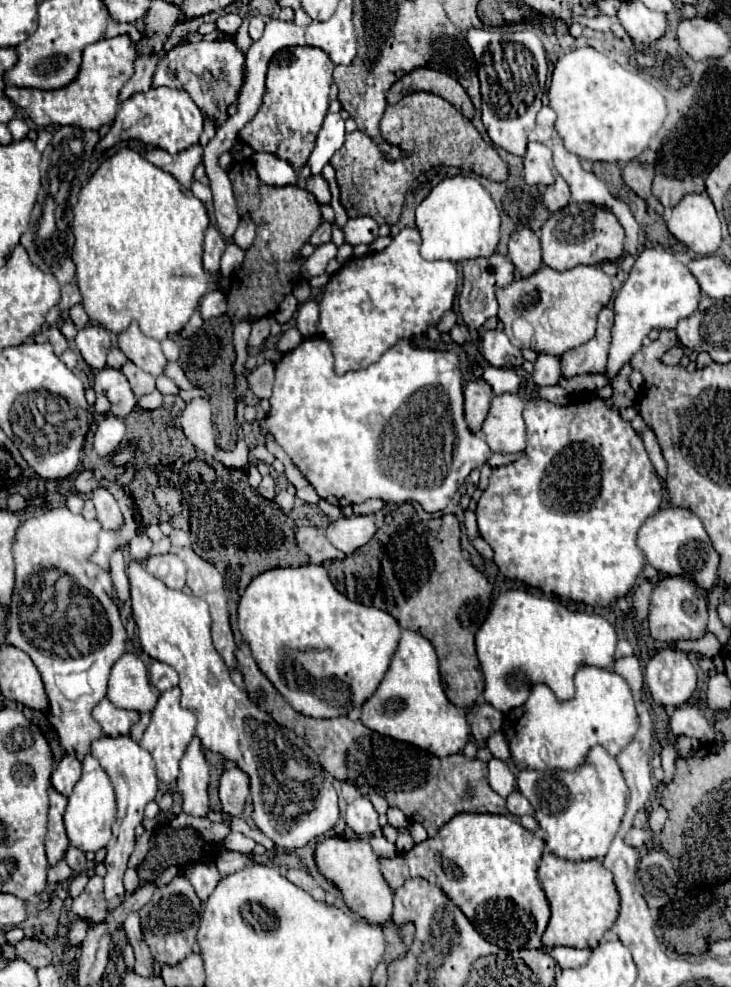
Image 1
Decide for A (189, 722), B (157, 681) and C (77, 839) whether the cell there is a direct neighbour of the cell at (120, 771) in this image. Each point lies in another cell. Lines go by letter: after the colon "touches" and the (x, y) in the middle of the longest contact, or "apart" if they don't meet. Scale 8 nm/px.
A: touches (153, 761)
B: apart
C: touches (115, 801)

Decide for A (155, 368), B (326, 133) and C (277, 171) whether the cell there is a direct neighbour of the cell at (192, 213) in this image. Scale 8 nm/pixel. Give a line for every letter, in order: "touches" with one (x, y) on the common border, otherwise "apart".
A: touches (140, 330)
B: apart
C: apart

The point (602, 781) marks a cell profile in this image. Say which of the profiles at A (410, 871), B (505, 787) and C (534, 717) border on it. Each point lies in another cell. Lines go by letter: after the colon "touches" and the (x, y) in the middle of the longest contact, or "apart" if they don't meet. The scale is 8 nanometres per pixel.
A: touches (543, 839)
B: touches (516, 780)
C: touches (576, 767)

